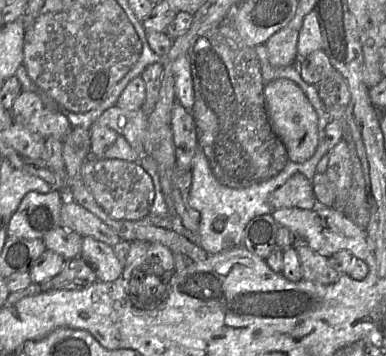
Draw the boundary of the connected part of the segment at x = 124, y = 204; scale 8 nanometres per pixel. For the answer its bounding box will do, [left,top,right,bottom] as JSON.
[82,159,155,221]

